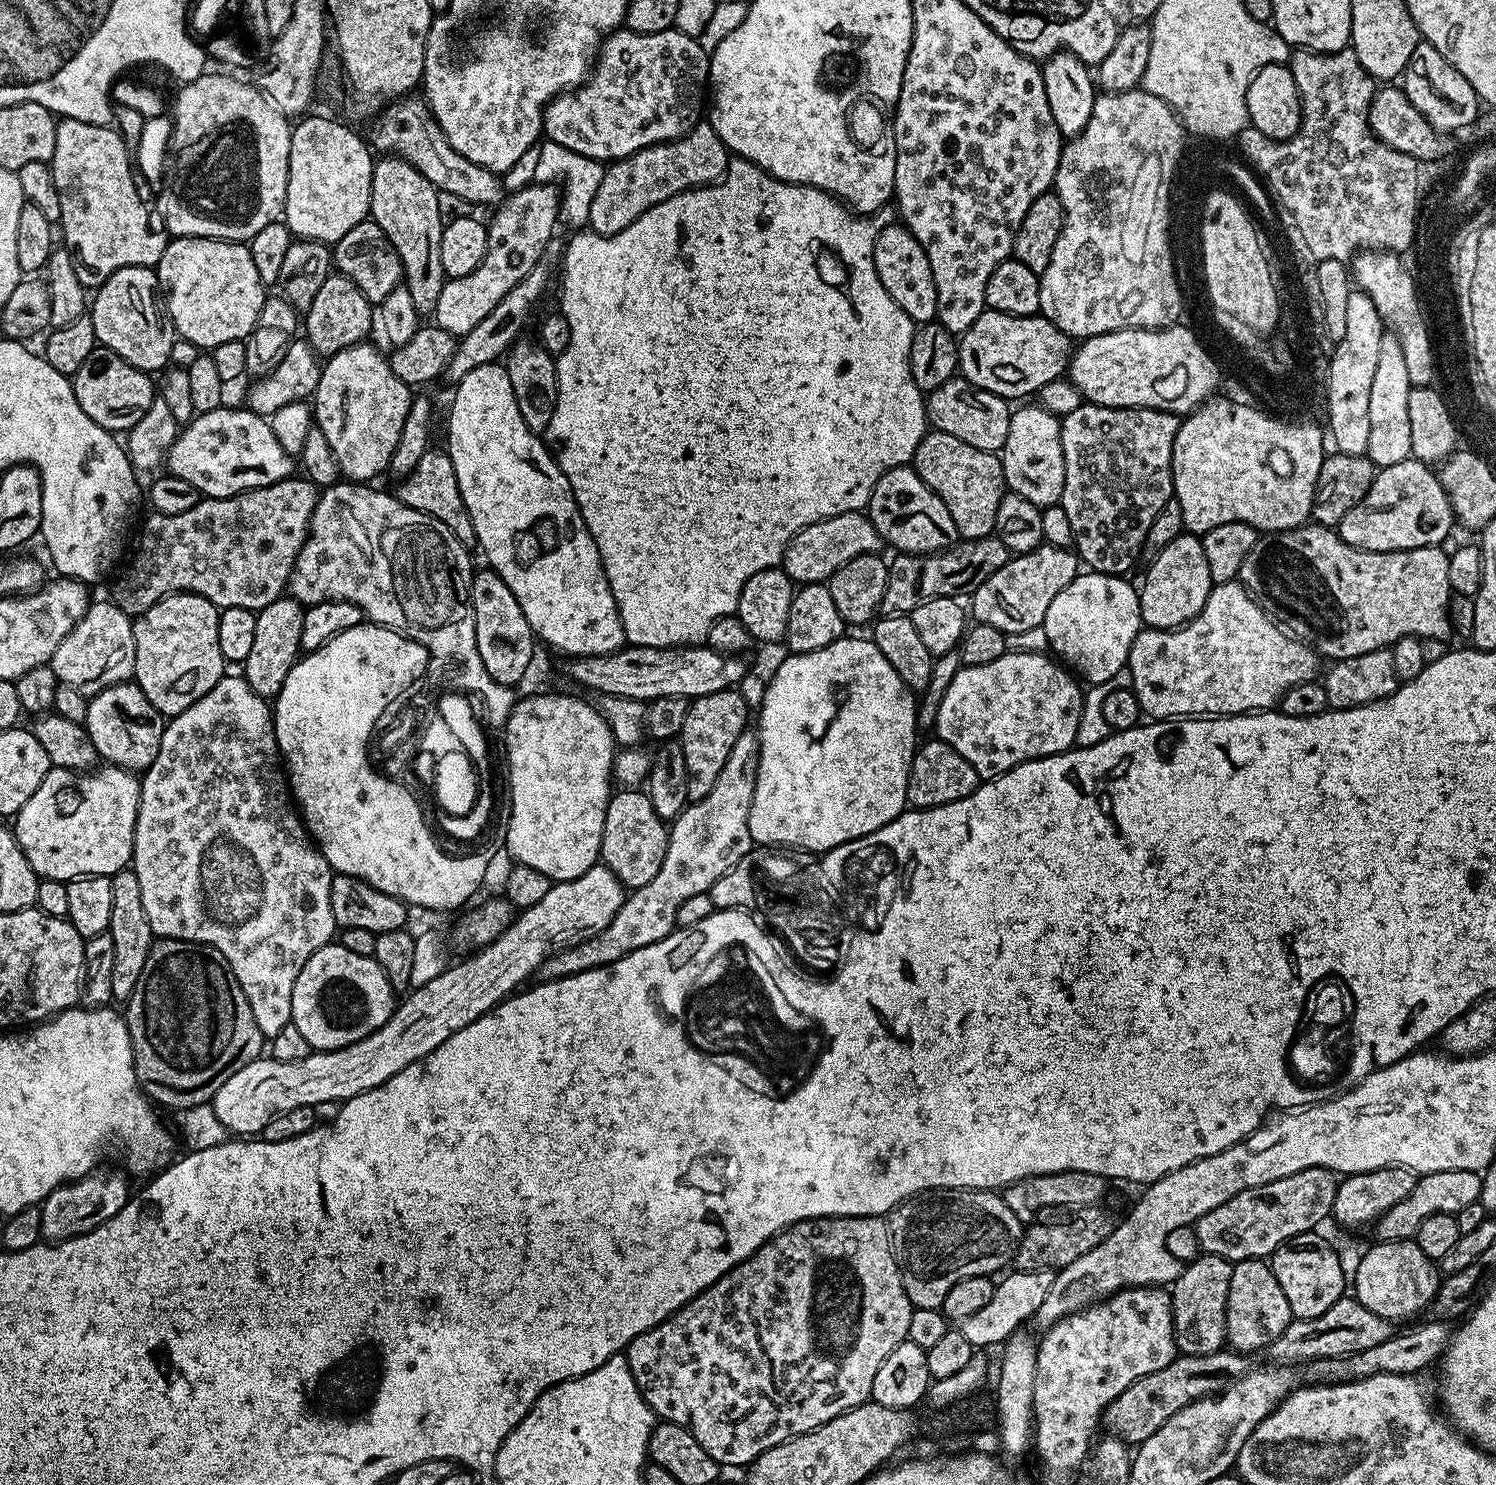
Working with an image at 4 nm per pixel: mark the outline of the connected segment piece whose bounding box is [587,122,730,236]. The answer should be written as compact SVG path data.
M699 122L676 140L650 145L633 156L609 163L590 205L587 227L600 236L618 234L646 210L658 206L658 202L666 202L666 198L688 188L699 188L721 179L728 171L729 159L730 153L711 123Z

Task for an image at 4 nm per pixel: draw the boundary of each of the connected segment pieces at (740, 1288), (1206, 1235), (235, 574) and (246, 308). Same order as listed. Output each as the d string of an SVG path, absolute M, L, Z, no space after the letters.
M827 1216L817 1220L803 1220L784 1228L776 1236L771 1236L753 1256L731 1268L725 1276L718 1278L718 1282L702 1290L702 1294L695 1296L674 1315L667 1316L658 1326L638 1334L638 1338L631 1340L626 1349L628 1369L642 1398L661 1421L690 1430L690 1434L698 1438L702 1450L706 1450L706 1454L710 1454L710 1458L714 1458L717 1464L748 1466L763 1452L786 1442L790 1437L806 1434L830 1422L830 1418L838 1418L838 1414L869 1403L878 1366L890 1358L890 1350L894 1350L894 1346L908 1339L912 1312L913 1306L902 1286L900 1271L892 1253L888 1226L881 1217Z
M1307 1168L1298 1170L1298 1174L1278 1178L1278 1182L1266 1182L1266 1186L1254 1186L1242 1190L1242 1194L1234 1194L1230 1202L1214 1206L1214 1210L1202 1214L1202 1218L1196 1220L1194 1227L1201 1253L1221 1256L1233 1262L1271 1257L1272 1253L1290 1238L1319 1229L1321 1227L1319 1224L1332 1216L1337 1183L1337 1173L1331 1172L1328 1168Z
M296 479L279 480L270 486L252 488L230 498L201 498L183 514L153 511L140 532L140 545L136 548L132 565L125 570L124 577L117 582L110 596L111 603L117 604L133 618L146 614L146 610L150 610L150 606L163 596L173 596L175 592L193 592L221 610L245 608L257 613L261 608L270 606L270 602L285 595L298 554L308 539L318 499L318 488L312 481Z
M178 236L169 239L162 258L154 267L156 276L166 289L168 313L179 339L188 340L200 350L211 350L222 346L222 342L251 337L266 299L266 286L258 278L247 243L211 240L205 236Z

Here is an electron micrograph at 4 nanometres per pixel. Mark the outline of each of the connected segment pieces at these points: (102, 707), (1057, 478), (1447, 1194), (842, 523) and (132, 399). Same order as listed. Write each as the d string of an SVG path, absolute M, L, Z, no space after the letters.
M125 682L110 686L89 699L83 725L88 729L90 742L94 742L101 761L140 774L158 758L165 723L165 717L152 705L150 698L142 694L140 687L135 682Z
M1039 406L1015 409L1010 418L1010 434L1006 434L1000 456L1007 491L1026 498L1026 502L1034 502L1034 506L1042 510L1059 504L1064 489L1066 466L1062 458L1060 421L1061 417Z
M1442 1170L1441 1172L1426 1172L1417 1179L1414 1190L1402 1198L1386 1214L1382 1214L1374 1225L1377 1241L1398 1242L1411 1240L1415 1237L1418 1226L1422 1226L1430 1214L1450 1214L1455 1216L1458 1210L1477 1203L1480 1198L1480 1173L1470 1170Z
M863 511L847 512L806 526L786 546L782 567L797 585L823 584L835 572L842 570L842 566L846 566L850 558L858 558L871 552L879 553L880 547L882 541L878 530L874 530L872 521L867 515Z
M99 346L70 379L78 406L82 406L82 410L86 410L86 414L98 426L113 434L127 433L128 429L136 425L138 418L150 410L153 400L158 396L157 385L152 385L153 377L149 373L130 366L109 348Z

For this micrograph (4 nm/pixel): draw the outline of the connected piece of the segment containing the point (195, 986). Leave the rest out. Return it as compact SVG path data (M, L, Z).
M157 939L152 945L150 954L146 958L146 966L142 966L142 974L138 978L138 986L134 986L134 994L126 1001L126 1019L128 1022L128 1033L132 1039L132 1053L134 1054L134 1070L136 1071L136 1081L144 1090L144 1095L157 1105L179 1110L207 1104L211 1101L213 1094L226 1082L226 1078L231 1078L242 1070L250 1062L261 1059L263 1050L266 1048L266 1038L262 1030L258 1030L258 1022L254 1022L254 1010L250 1010L250 1002L246 1002L246 994L242 994L242 986L238 986L238 978L230 970L224 955L209 944L195 944L189 940L166 940Z

